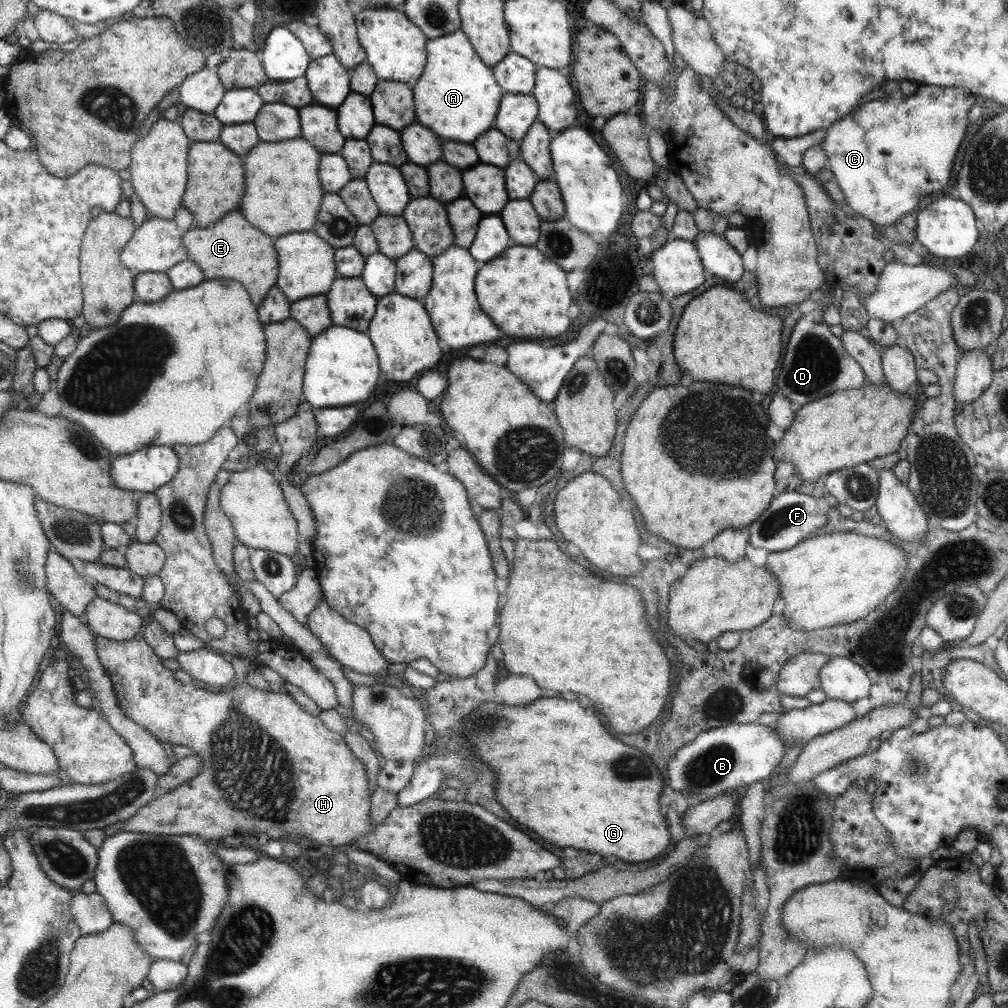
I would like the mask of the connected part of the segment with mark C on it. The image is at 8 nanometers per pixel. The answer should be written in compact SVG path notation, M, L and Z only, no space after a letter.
M917 84L911 96L897 93L888 97L860 104L847 117L832 123L821 143L827 157L826 167L842 192L843 202L854 214L864 217L866 225L885 228L891 228L902 214L911 212L923 196L941 190L949 182L957 148L965 136L967 112L975 102L967 88L928 84Z

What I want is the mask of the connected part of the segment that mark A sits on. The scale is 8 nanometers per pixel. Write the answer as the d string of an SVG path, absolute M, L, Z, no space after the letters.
M453 31L447 36L439 36L426 41L426 64L423 76L418 78L415 86L415 112L419 112L419 124L433 128L445 140L453 142L473 142L479 134L489 130L491 122L497 119L498 107L502 101L501 89L494 79L493 68L488 66L474 51L470 39L463 31Z

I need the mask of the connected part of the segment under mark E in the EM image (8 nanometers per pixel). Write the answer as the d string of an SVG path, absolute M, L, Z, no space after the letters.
M227 212L223 220L207 228L195 228L182 237L182 244L189 253L188 259L194 261L205 274L205 279L231 279L240 282L250 293L257 306L265 298L267 291L275 284L277 276L277 256L274 240L255 230L241 214Z

